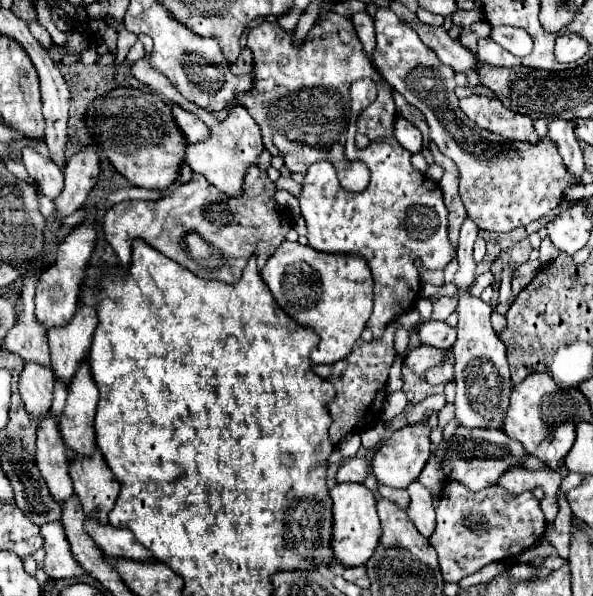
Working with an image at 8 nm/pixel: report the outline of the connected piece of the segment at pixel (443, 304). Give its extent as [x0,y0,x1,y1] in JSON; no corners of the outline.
[431,295,457,321]

